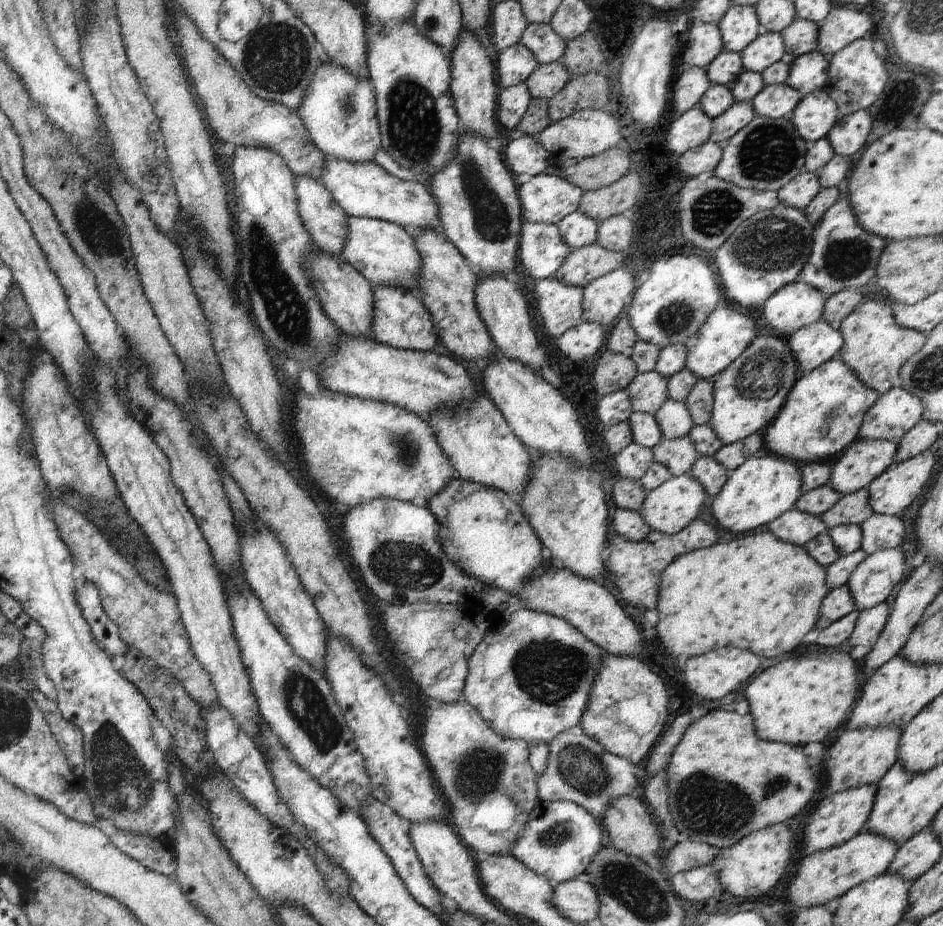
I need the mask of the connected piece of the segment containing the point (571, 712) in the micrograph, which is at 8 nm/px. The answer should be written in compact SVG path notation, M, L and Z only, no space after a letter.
M516 600L485 627L484 638L467 662L462 698L504 738L520 739L527 744L549 744L563 730L577 730L587 707L590 687L602 666L603 650L564 619L528 610Z

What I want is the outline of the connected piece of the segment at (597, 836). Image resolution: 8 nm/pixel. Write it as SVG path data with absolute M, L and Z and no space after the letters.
M539 800L537 806L530 811L528 820L522 827L521 836L513 842L511 855L532 872L546 877L550 883L557 884L574 879L576 875L584 872L592 857L595 857L602 847L602 823L598 818L574 802Z

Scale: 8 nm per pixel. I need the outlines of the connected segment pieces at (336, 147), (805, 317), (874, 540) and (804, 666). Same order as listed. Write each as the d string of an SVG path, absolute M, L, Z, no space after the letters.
M324 61L315 70L309 85L305 88L302 102L298 105L296 114L302 119L303 125L312 137L312 142L325 154L338 157L353 163L374 161L376 150L381 147L379 122L377 119L377 106L375 90L368 75L355 76L349 70L330 62Z
M796 280L777 290L769 299L765 300L760 308L762 308L762 316L767 324L770 324L774 330L778 330L780 334L790 336L794 334L795 330L818 322L822 318L825 300L826 296L823 292Z
M874 513L861 525L861 549L867 554L874 554L877 550L900 547L904 540L904 523L901 515L883 515Z
M833 650L827 655L816 652L815 654L806 653L796 658L786 658L758 674L749 683L745 695L758 738L778 740L778 742L796 746L804 746L808 742L830 742L844 728L847 716L857 701L859 681L858 668L854 661L849 654Z

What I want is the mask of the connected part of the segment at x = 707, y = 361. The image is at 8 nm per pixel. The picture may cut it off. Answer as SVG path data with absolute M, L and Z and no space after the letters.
M726 300L708 315L706 322L686 341L687 357L685 366L699 379L710 379L715 374L721 373L734 360L741 356L742 351L754 340L754 320L742 312L736 312L726 306Z

